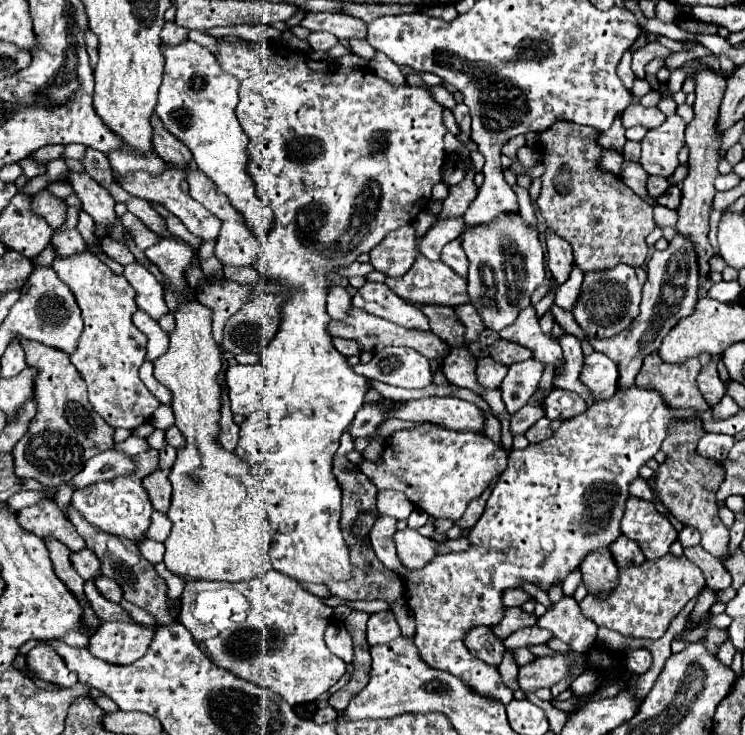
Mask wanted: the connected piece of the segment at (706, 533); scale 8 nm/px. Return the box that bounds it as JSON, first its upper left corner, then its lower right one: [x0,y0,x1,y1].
[654,420,728,560]

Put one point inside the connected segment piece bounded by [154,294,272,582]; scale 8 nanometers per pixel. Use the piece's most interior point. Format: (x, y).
(220, 531)

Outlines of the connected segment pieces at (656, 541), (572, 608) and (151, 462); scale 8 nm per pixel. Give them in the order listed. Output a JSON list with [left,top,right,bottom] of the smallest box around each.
[[622,498,678,560],[538,596,598,652],[72,450,158,540]]

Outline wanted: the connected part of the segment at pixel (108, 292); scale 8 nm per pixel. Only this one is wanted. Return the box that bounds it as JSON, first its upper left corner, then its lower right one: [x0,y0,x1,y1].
[52,252,160,430]

